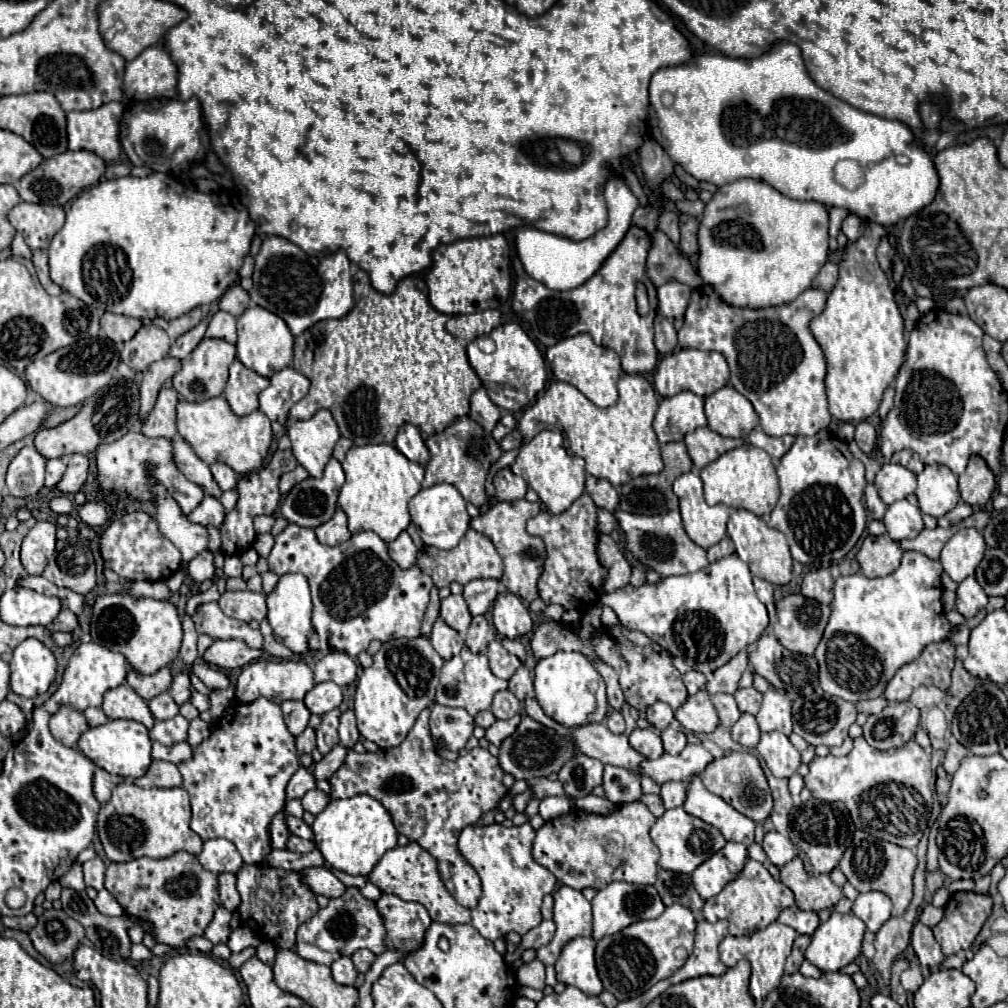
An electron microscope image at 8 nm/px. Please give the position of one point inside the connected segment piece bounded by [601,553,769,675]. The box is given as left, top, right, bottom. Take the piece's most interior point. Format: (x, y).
(707, 617)

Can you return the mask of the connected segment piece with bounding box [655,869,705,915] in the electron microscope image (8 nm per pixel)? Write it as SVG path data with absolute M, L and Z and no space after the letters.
M659 869L655 887L657 887L657 891L659 891L659 895L661 895L661 899L667 907L673 905L673 903L681 903L697 915L697 913L701 913L701 909L705 905L705 901L695 891L691 875Z

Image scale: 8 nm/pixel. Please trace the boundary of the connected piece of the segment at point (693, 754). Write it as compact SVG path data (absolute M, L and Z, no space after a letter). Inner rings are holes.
M687 745L679 755L663 753L659 759L645 759L639 765L639 777L651 777L657 785L667 781L687 781L699 775L713 761L703 745Z

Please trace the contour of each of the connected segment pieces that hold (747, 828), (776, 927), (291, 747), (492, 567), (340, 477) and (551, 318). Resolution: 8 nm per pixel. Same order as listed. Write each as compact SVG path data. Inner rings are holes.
M699 777L691 781L683 809L689 815L695 815L705 823L713 825L715 829L719 829L727 841L743 843L743 845L753 843L755 823L749 817L735 811L733 807L729 807L721 797L707 791Z
M775 921L771 925L767 925L765 929L761 931L755 931L753 935L745 935L745 937L733 937L733 935L727 935L719 945L719 953L721 953L721 961L727 965L727 967L733 967L739 959L747 959L751 963L751 995L755 997L755 1001L763 1001L765 995L781 981L781 975L783 975L783 967L785 967L785 959L787 955L791 953L791 947L793 947L793 941L795 941L797 933Z
M259 697L253 703L233 701L225 711L223 719L213 727L209 739L205 739L199 747L193 749L193 757L189 761L179 763L177 767L183 775L183 789L191 797L191 829L203 841L213 837L229 839L237 847L245 863L263 863L265 857L273 851L269 833L271 819L285 809L285 787L299 767L299 759L295 753L295 737L285 727L281 707L265 697Z
M469 529L465 533L465 537L461 539L461 543L455 549L449 549L449 551L439 551L435 547L419 549L417 565L421 567L421 571L425 571L433 579L433 583L439 589L451 585L453 581L459 581L459 583L465 585L465 583L469 583L473 579L479 579L479 577L495 577L495 579L499 579L501 571L503 571L501 557L499 557L497 549L493 547L493 543L489 539L485 539L485 535L481 535L481 533L473 531L473 529Z
M331 459L321 479L307 477L297 483L281 505L281 515L301 527L317 527L329 521L337 507L337 495L345 483L345 471L337 459Z
M631 227L619 247L607 257L601 269L583 285L569 291L553 291L543 283L529 277L521 265L515 263L515 291L513 309L525 321L525 329L531 339L537 339L545 347L559 343L561 339L589 333L597 345L613 349L621 357L625 373L649 373L655 369L659 353L653 345L653 317L657 311L657 291L645 271L647 253L651 249L649 233L641 227ZM635 279L643 281L649 291L651 311L649 315L637 313L635 303Z

